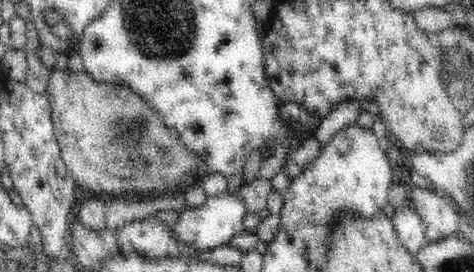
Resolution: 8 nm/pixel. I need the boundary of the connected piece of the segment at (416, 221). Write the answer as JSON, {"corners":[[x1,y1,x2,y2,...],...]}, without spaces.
{"corners":[[408,196,405,202,407,204,403,208,396,209,392,221,401,244,412,255,415,255,419,249,427,244,426,227,422,223,422,218,418,215,414,199]]}

